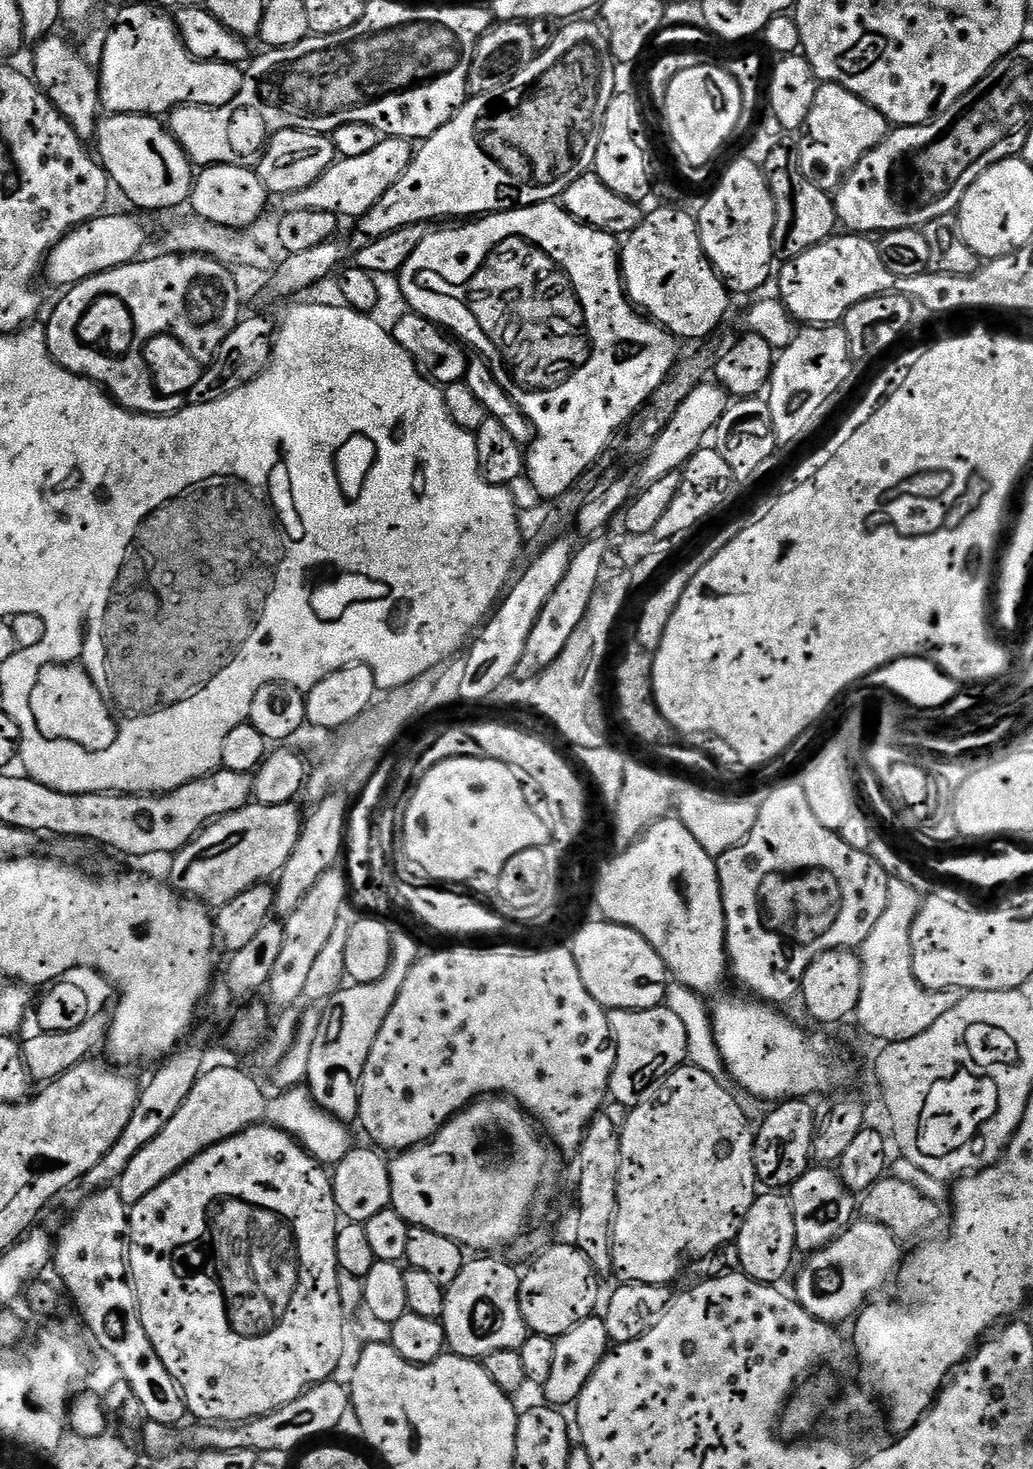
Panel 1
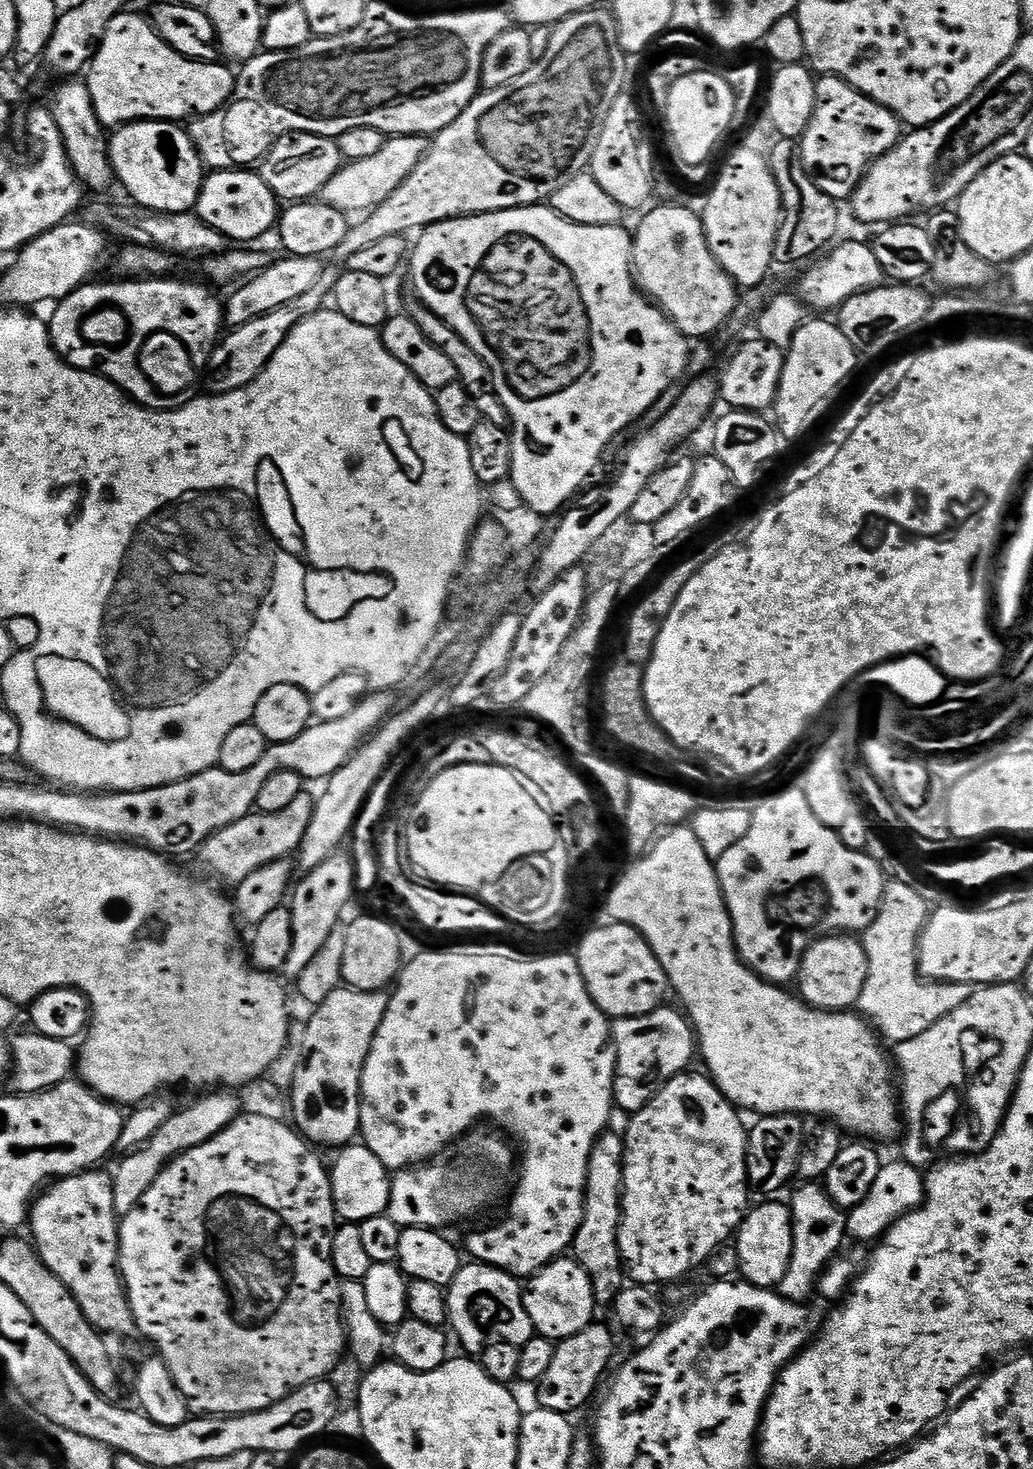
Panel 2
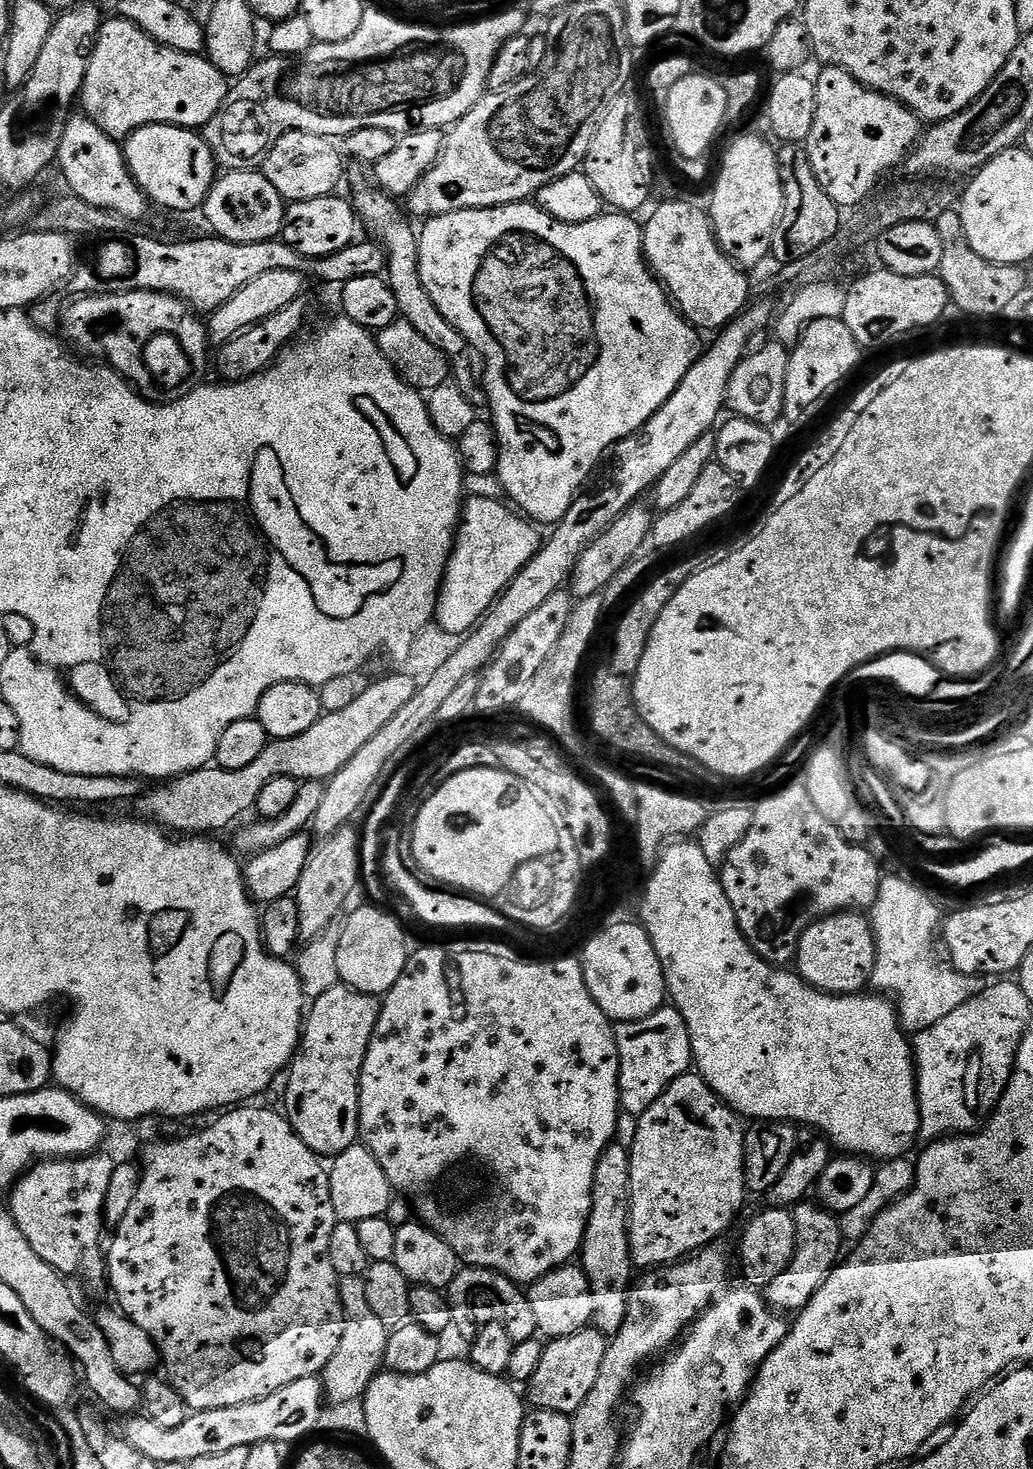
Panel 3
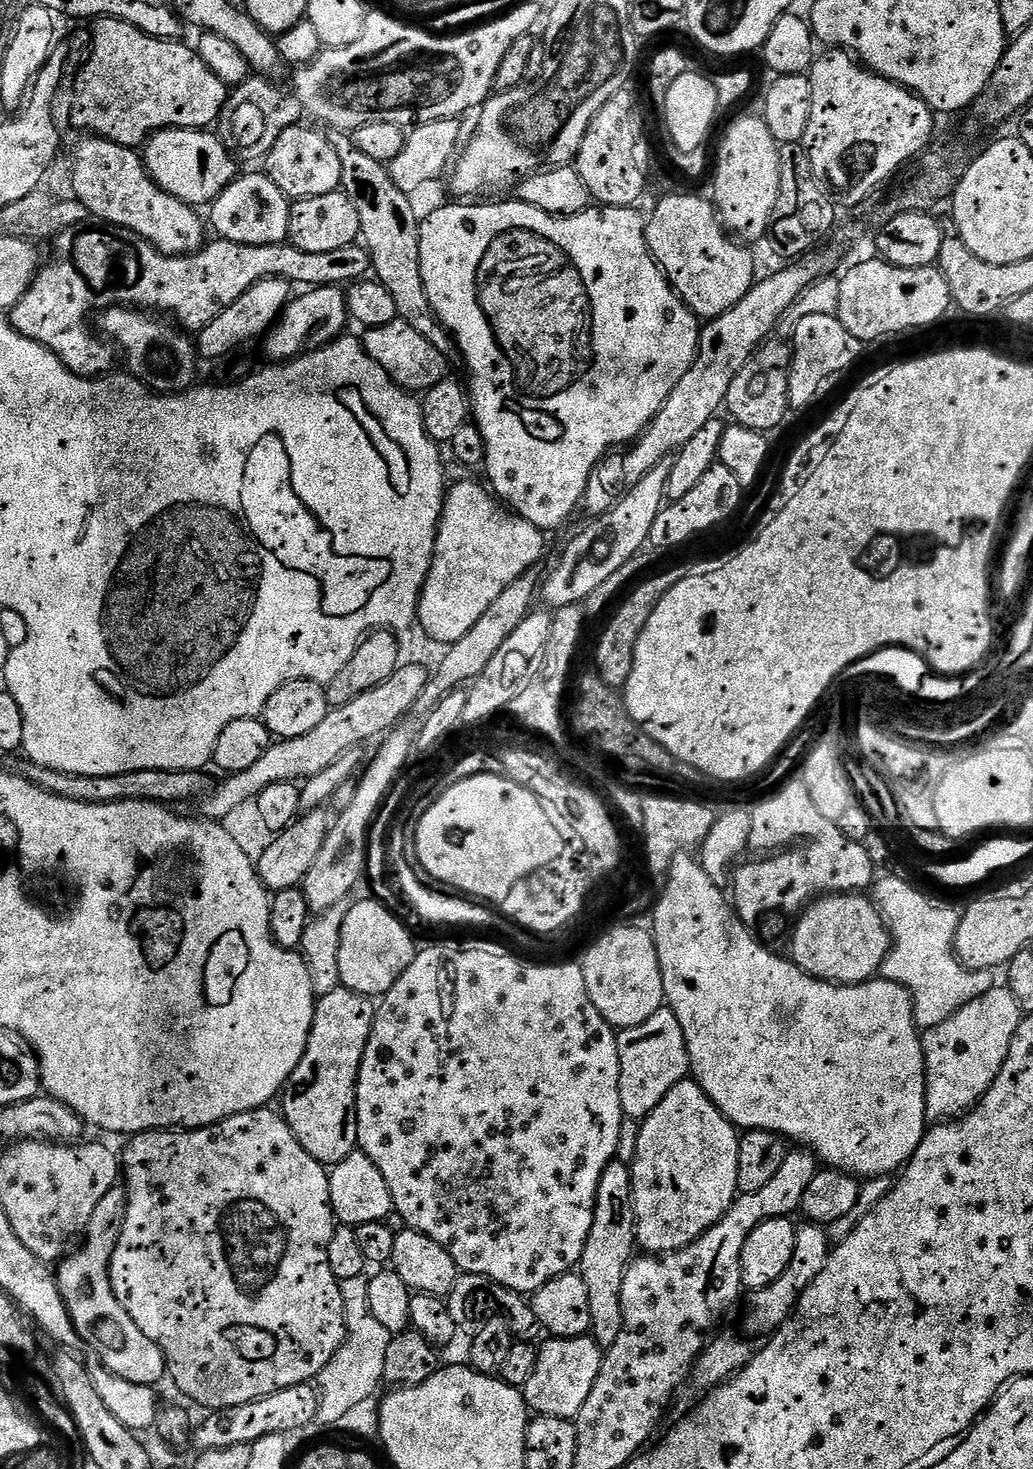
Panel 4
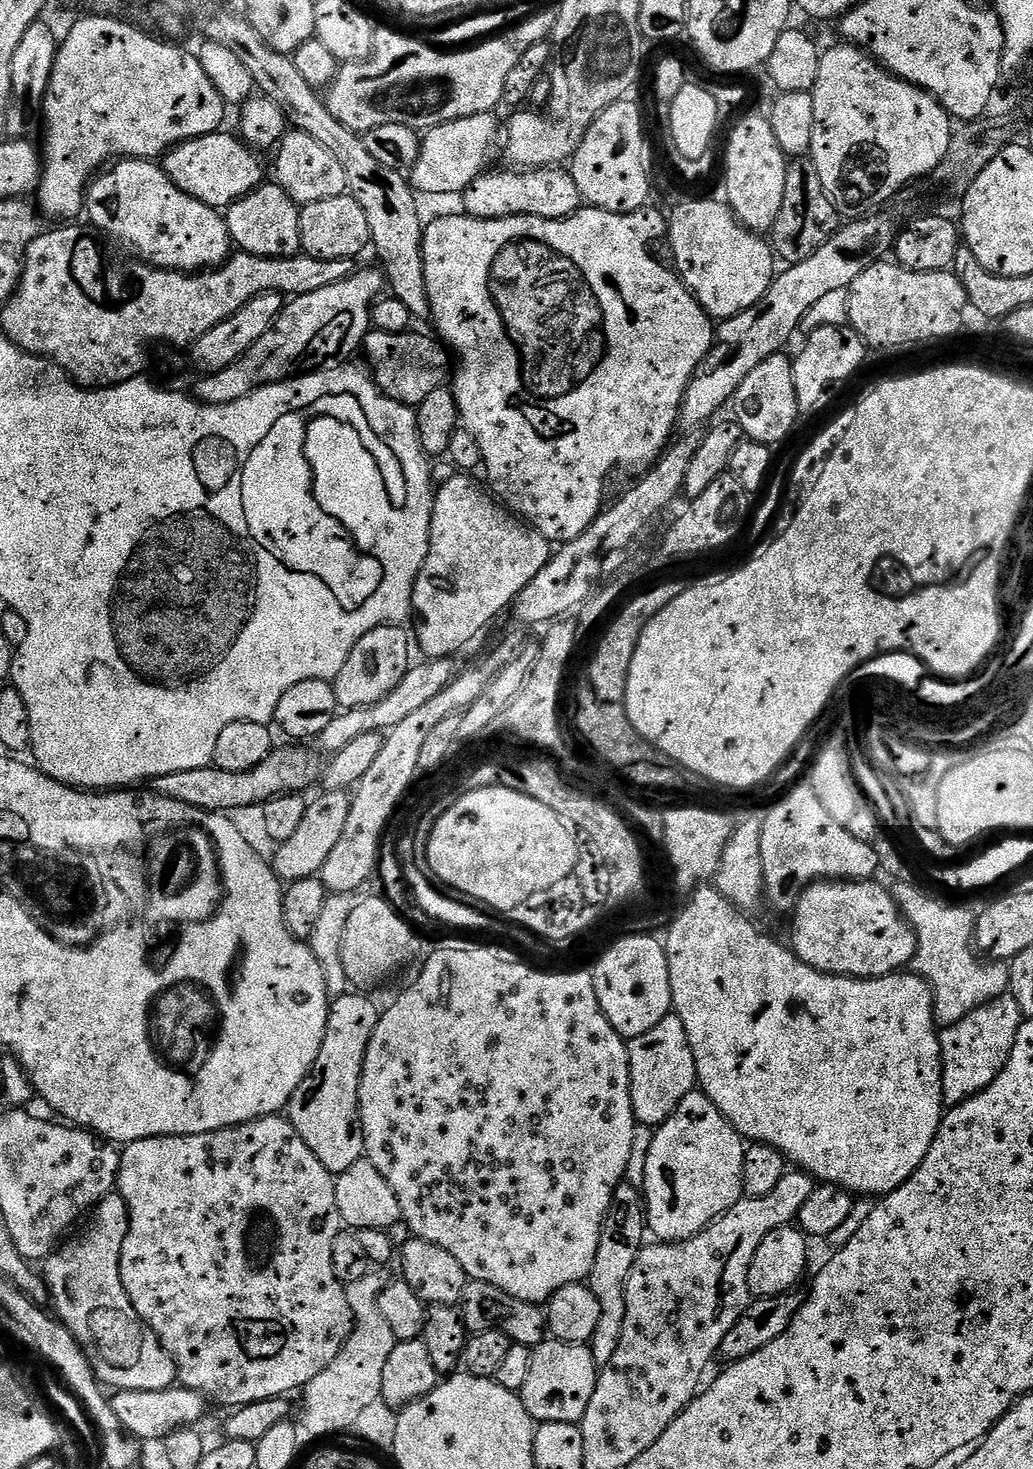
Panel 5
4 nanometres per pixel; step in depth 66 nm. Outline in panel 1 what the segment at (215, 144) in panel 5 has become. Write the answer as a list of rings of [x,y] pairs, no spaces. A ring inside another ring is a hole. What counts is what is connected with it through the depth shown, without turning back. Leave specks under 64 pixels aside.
[[[134,112],[108,114],[96,125],[94,137],[95,151],[99,163],[103,164],[108,179],[120,187],[120,192],[136,208],[145,208],[148,212],[160,212],[163,208],[176,208],[179,204],[187,205],[192,194],[194,183],[194,165],[174,139],[171,132],[157,117],[138,116]]]

